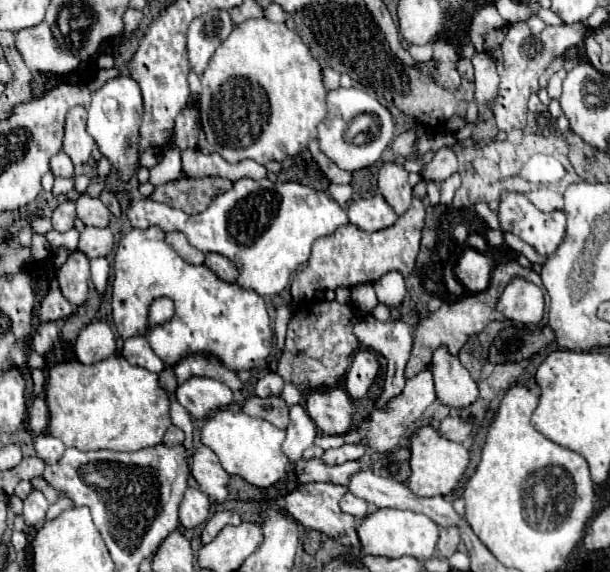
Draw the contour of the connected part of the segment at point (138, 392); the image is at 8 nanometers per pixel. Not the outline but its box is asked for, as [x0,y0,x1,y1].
[45,355,171,451]

